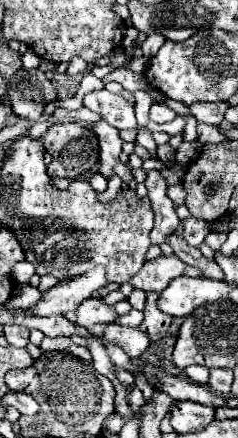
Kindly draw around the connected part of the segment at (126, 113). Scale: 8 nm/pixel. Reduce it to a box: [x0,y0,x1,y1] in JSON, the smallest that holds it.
[83,89,135,129]

